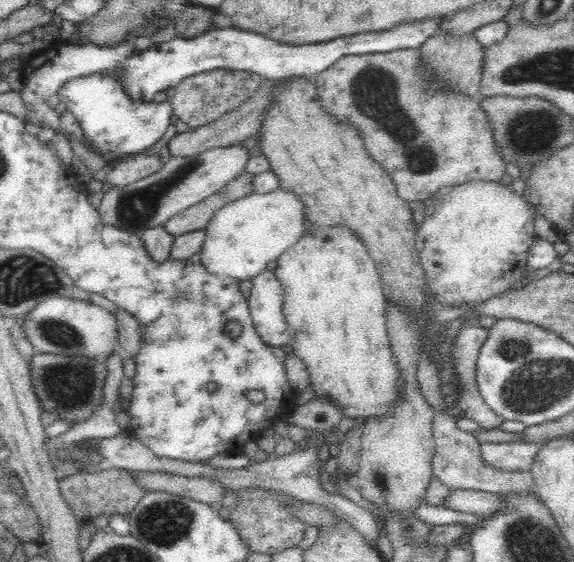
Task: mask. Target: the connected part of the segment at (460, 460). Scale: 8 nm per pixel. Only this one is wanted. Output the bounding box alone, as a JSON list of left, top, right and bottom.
[432,411,537,495]

